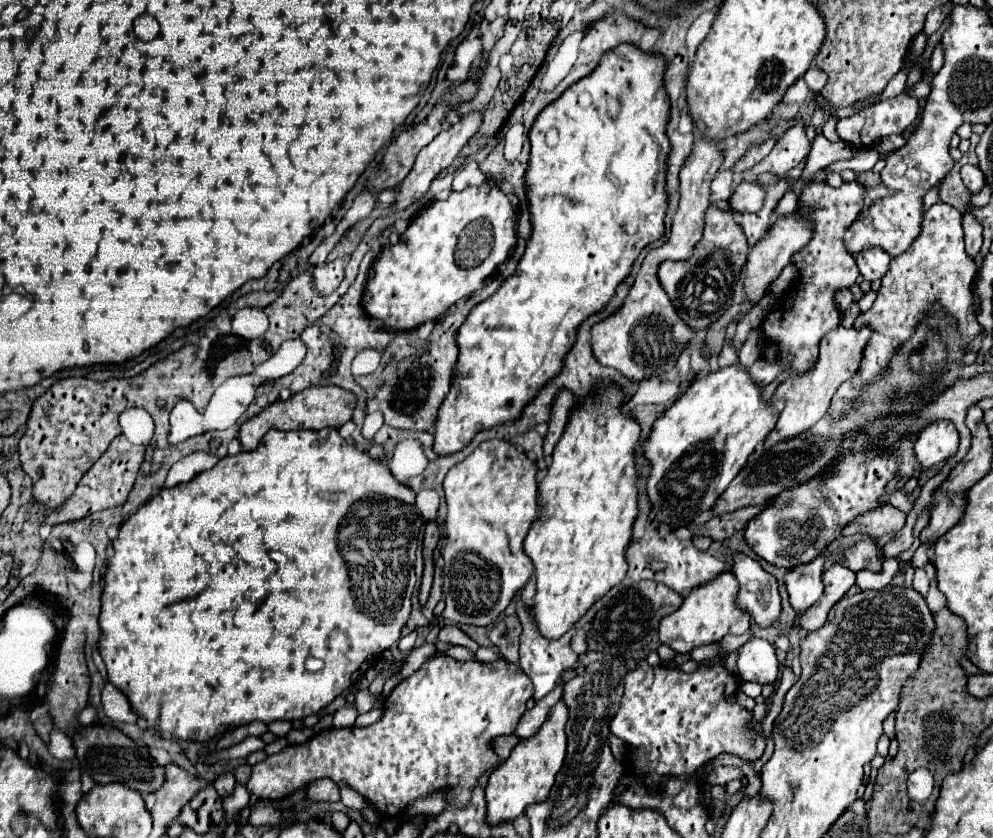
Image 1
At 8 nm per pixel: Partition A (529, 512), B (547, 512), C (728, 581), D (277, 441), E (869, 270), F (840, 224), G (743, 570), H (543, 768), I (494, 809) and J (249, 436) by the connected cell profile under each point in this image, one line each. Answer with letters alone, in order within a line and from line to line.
A
B
C
D
E
F
G
H I
J

